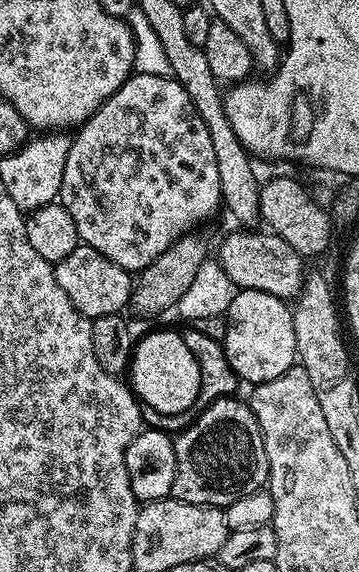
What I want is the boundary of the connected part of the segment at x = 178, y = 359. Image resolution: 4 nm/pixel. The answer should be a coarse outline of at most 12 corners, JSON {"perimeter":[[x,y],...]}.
{"perimeter":[[179,330],[141,334],[131,390],[144,407],[196,407],[200,370]]}

